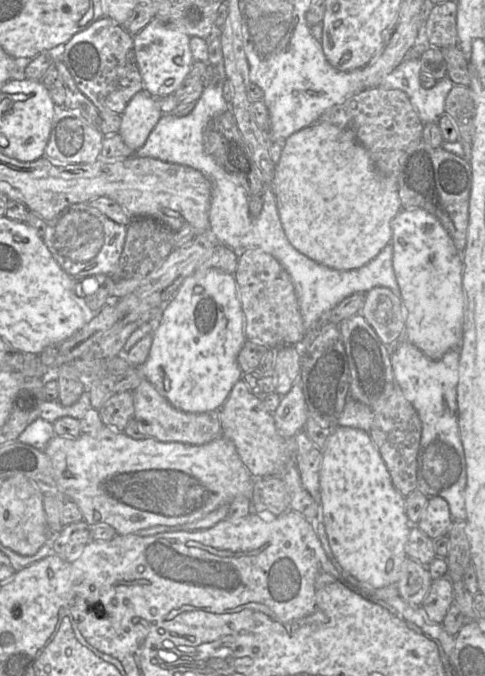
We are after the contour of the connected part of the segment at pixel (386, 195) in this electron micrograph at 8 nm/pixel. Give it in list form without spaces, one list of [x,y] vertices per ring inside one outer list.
[[[326,122],[289,136],[275,166],[272,189],[284,233],[300,253],[336,270],[357,269],[374,259],[392,239],[392,222],[400,212],[397,179],[382,174],[353,131]]]

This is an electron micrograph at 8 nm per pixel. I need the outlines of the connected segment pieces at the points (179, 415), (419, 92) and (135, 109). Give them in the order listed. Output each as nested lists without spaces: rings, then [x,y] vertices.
[[[143,378],[139,386],[133,390],[134,416],[138,428],[147,437],[161,442],[181,442],[191,445],[209,443],[222,435],[220,424],[220,410],[203,413],[189,413],[181,411],[159,393],[153,384]]]
[[[446,76],[438,80],[436,85],[430,89],[416,85],[417,89],[413,88],[413,79],[406,79],[410,87],[402,86],[401,91],[405,92],[412,105],[414,106],[421,122],[438,123],[441,116],[445,113],[445,101],[454,87],[454,82]]]
[[[140,91],[130,99],[121,114],[118,133],[131,150],[137,151],[144,146],[162,115],[155,97]]]

